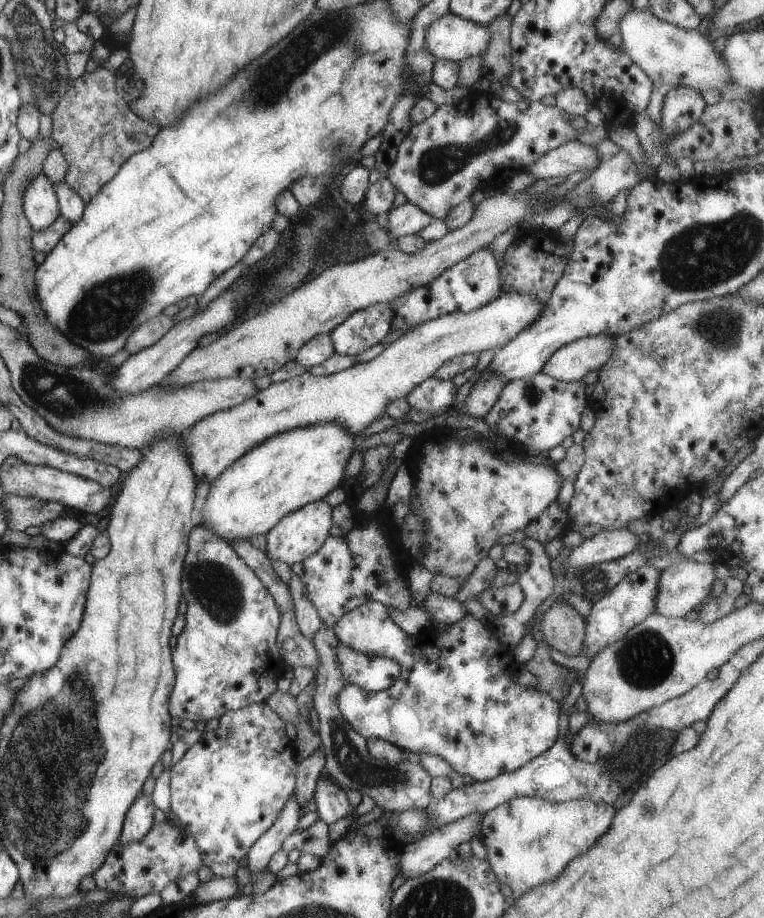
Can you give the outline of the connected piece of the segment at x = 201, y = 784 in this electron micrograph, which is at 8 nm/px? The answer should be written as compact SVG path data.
M264 702L253 703L237 710L225 711L218 718L218 726L214 730L205 729L199 740L192 744L180 760L170 770L170 810L177 816L178 824L184 831L187 831L193 838L195 846L201 855L201 864L207 867L213 877L225 878L235 876L235 870L239 867L239 860L245 858L250 846L273 824L274 818L279 814L286 798L294 790L298 762L295 760L294 743L287 738L284 731L284 722Z

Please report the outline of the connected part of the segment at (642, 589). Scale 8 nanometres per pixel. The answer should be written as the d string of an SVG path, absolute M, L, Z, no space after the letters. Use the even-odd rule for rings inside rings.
M641 565L622 578L611 590L608 590L596 603L592 603L589 615L585 618L585 630L580 655L587 655L589 660L604 646L620 639L632 626L639 624L654 610L656 594L658 593L658 580L660 570L653 565Z

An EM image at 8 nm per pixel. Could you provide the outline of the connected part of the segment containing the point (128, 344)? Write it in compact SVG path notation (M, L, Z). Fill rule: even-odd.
M159 313L136 326L122 348L127 350L130 355L139 352L141 349L155 344L158 338L161 338L173 325L173 319L170 316Z

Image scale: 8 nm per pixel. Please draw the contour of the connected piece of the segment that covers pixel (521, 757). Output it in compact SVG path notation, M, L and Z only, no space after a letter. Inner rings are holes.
M365 601L363 604L352 608L345 614L342 614L336 623L332 626L333 632L337 637L339 644L354 650L357 653L366 654L369 657L387 657L389 660L394 660L400 666L399 676L391 683L391 686L378 690L377 692L367 692L360 689L359 686L353 683L343 685L343 688L337 695L339 710L343 718L349 723L353 730L357 731L365 740L378 738L395 746L398 746L404 752L416 752L417 754L427 753L430 755L440 756L457 774L460 776L471 776L475 781L484 781L492 779L501 773L508 773L544 750L547 750L557 738L557 720L559 720L559 701L553 700L549 693L545 691L537 691L535 688L525 687L513 681L513 675L519 668L519 664L513 659L513 649L504 645L494 633L493 624L487 620L477 620L470 613L465 613L457 622L452 622L450 625L438 626L429 624L424 626L421 632L410 635L404 633L390 618L387 612L387 607L379 601Z

